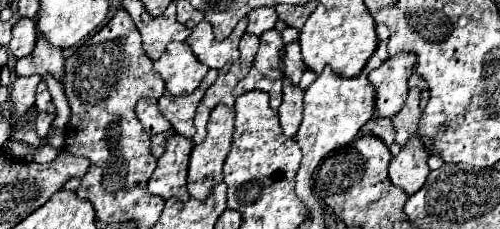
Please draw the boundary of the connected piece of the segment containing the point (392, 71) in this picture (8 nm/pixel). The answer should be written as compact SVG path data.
M400 53L388 59L384 67L372 71L368 81L374 87L374 117L394 117L396 111L402 109L408 83L406 79L412 75L412 65L416 63L416 55Z

